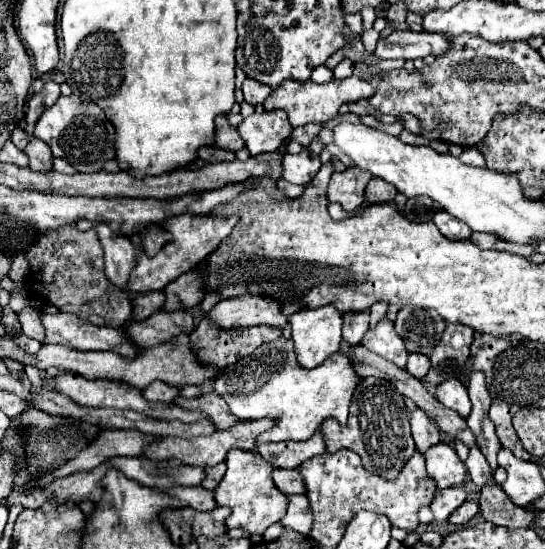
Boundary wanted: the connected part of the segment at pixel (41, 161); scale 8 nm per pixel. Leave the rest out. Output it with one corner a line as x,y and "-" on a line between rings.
31,137
25,153
29,157
29,169
31,171
43,171
45,173
45,171
53,169
53,155
51,155
51,149
47,147
47,143

